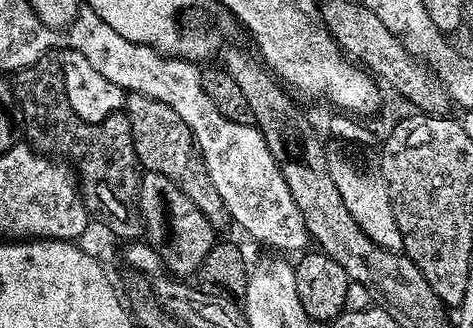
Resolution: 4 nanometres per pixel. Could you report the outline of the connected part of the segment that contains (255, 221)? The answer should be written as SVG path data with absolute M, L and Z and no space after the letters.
M124 36L108 38L108 42L114 42L114 46L106 46L114 54L110 54L104 76L127 91L168 104L186 121L231 219L239 222L256 241L275 246L275 251L305 251L308 235L304 216L296 208L296 200L292 200L292 192L264 136L257 125L236 124L216 108L204 90L199 63L181 56L170 57L152 46L129 42Z

